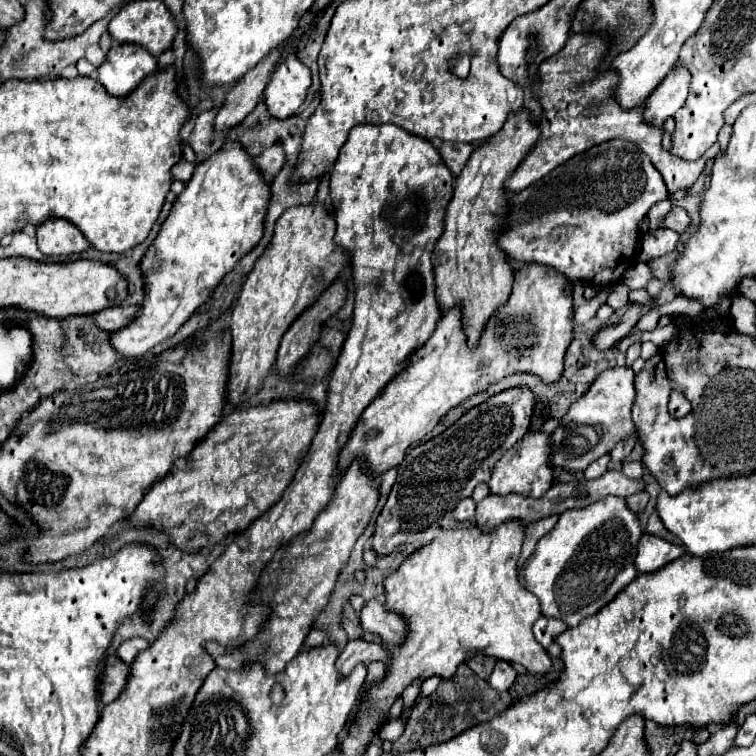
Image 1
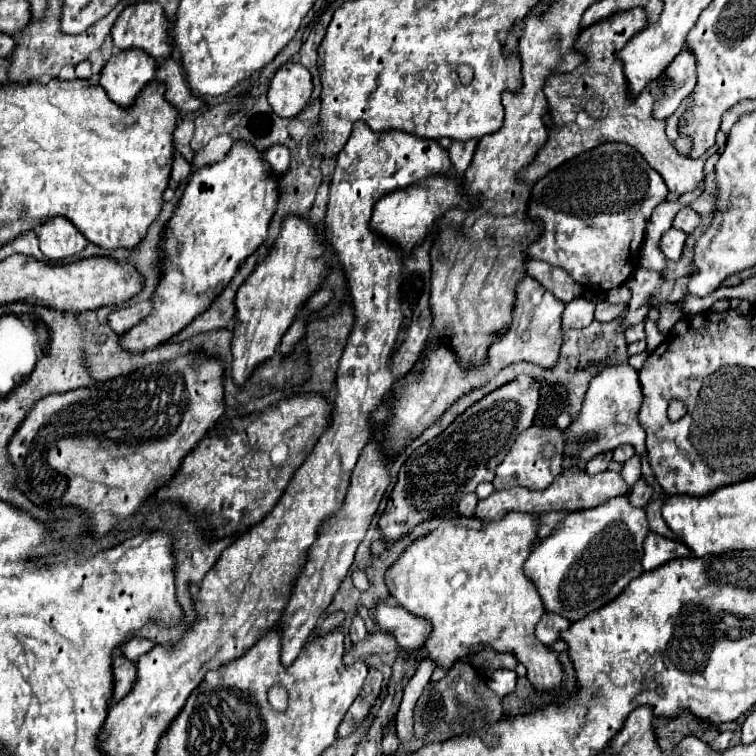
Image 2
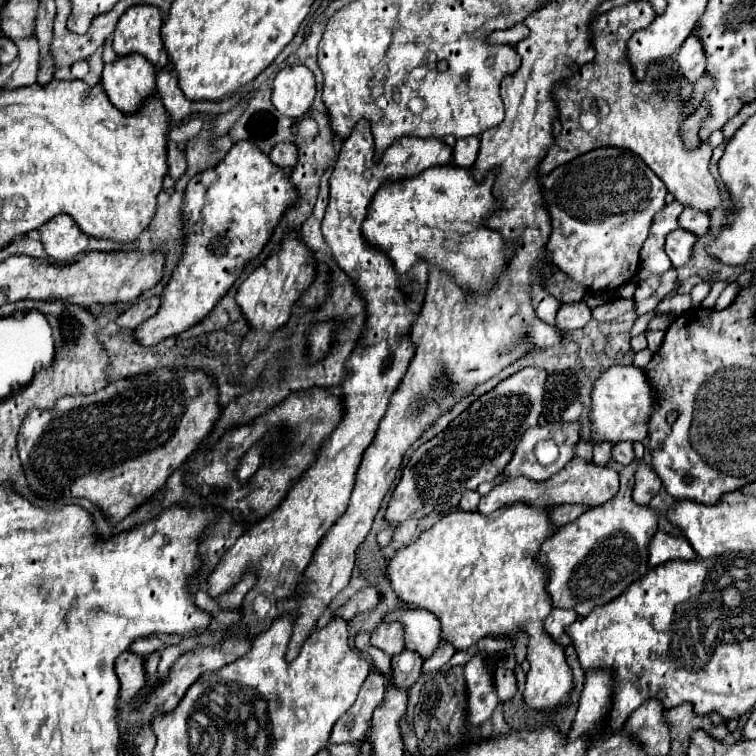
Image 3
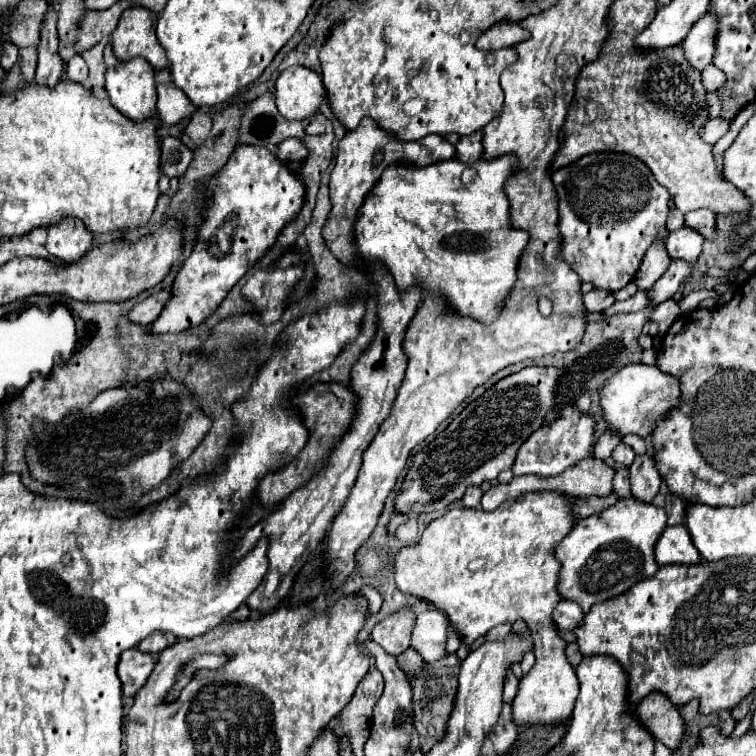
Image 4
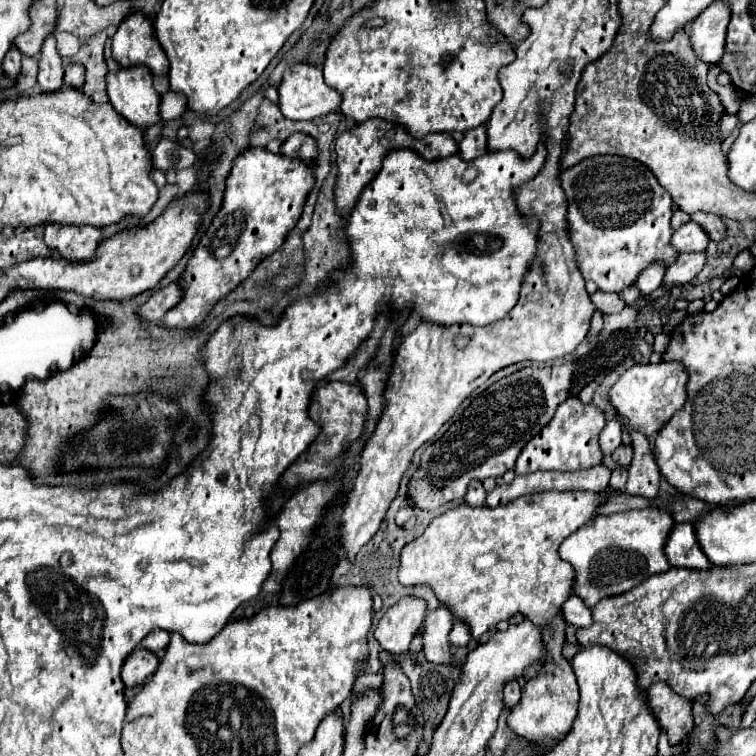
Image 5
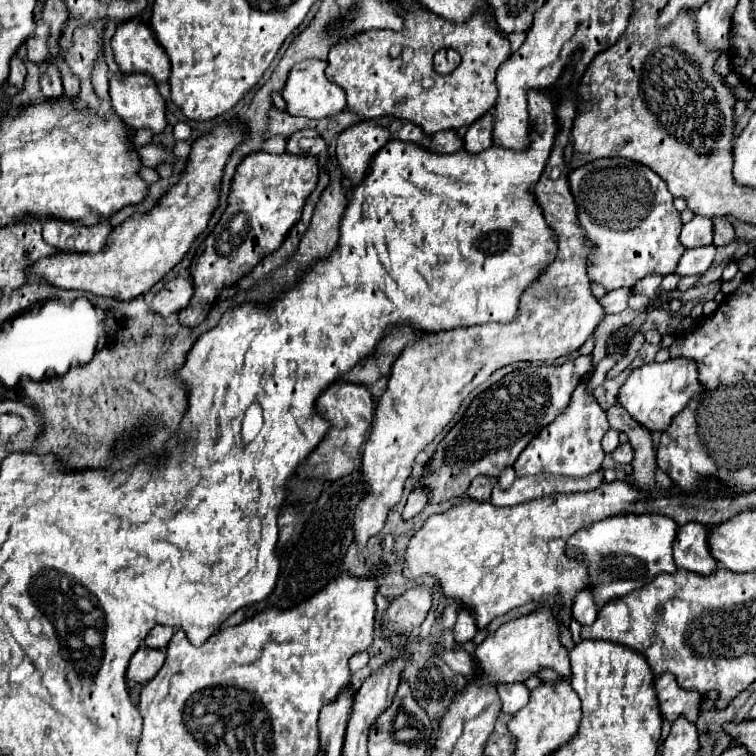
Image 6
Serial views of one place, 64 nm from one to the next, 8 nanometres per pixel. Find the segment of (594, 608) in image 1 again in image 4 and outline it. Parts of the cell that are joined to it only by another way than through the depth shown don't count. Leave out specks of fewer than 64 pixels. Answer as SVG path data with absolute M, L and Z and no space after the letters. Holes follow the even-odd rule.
M629 434L622 438L622 442L633 448L637 455L646 453L646 446L643 438L637 435ZM624 466L614 474L614 492L620 496L616 506L606 508L596 516L582 518L554 550L562 564L560 594L566 600L578 602L584 612L602 600L624 594L636 582L650 578L660 570L654 548L668 522L666 512L654 504L632 498L628 468Z

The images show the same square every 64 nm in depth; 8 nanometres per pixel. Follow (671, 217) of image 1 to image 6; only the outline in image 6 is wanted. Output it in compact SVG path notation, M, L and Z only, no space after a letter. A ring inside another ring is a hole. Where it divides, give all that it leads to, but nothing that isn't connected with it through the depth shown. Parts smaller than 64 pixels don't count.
M716 218L716 236L714 244L716 246L728 246L736 238L734 226L728 222L728 218Z

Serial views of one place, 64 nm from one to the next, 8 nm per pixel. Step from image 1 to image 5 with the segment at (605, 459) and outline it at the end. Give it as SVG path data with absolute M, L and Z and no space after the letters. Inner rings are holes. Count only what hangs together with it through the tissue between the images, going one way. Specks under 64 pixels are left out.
M610 420L604 428L604 432L600 434L600 448L602 454L612 454L618 446L620 446L620 436L622 436L622 428L618 422Z

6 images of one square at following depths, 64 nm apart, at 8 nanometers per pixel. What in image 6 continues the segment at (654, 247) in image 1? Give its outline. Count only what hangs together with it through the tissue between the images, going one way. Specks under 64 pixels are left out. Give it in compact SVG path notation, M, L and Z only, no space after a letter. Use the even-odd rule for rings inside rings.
M696 214L690 222L684 224L680 232L680 242L686 248L698 248L704 244L712 244L714 238L714 218Z

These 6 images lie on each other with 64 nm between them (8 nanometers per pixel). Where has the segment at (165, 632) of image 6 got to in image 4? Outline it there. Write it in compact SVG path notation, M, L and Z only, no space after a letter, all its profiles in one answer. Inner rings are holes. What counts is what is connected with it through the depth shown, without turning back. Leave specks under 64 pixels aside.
M152 632L148 638L144 638L140 644L142 652L150 652L150 654L158 654L168 646L168 640L164 636L164 632Z

